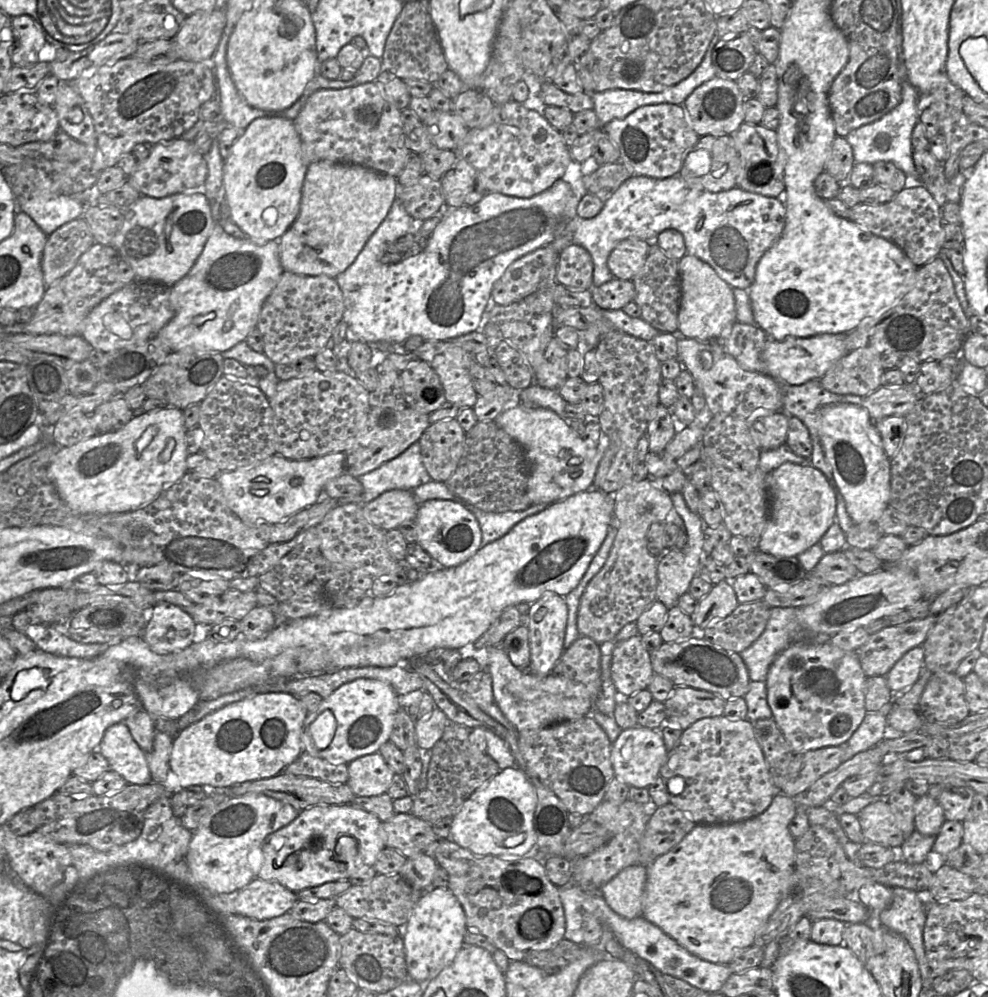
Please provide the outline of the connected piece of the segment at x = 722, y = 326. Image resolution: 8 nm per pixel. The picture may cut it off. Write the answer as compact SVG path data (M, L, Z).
M689 253L678 260L678 270L681 286L678 313L680 335L699 341L715 341L737 321L733 288L709 264Z

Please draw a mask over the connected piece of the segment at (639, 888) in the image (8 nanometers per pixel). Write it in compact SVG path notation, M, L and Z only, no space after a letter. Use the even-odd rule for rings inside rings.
M632 865L621 870L600 890L606 904L618 915L633 919L642 916L646 867Z

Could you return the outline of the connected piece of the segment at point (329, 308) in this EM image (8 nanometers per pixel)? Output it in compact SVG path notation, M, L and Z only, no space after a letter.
M283 272L266 299L257 322L264 340L264 354L274 364L287 364L314 357L329 344L329 338L343 320L343 293L335 278Z

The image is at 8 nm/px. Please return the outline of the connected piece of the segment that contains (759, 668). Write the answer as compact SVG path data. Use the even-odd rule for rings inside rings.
M801 607L770 608L770 616L763 633L751 646L739 653L747 667L751 681L765 682L770 665L776 656L794 642L811 644L825 644L830 642L831 635L808 632L801 627L800 609Z

